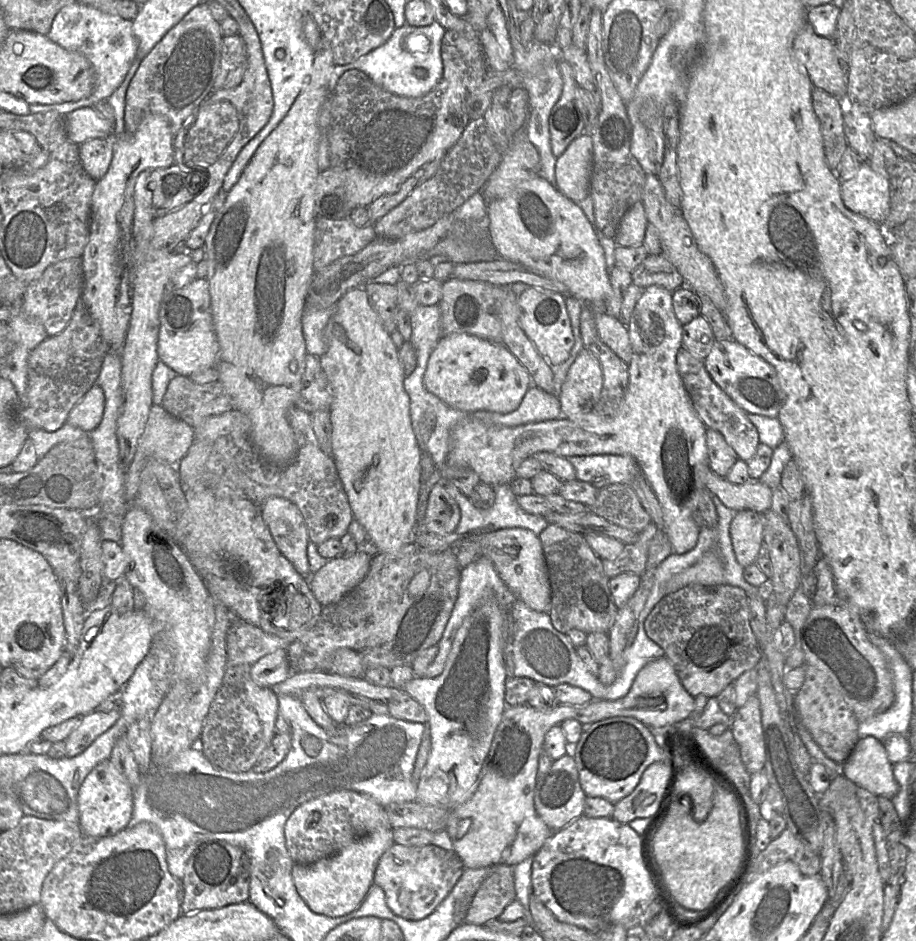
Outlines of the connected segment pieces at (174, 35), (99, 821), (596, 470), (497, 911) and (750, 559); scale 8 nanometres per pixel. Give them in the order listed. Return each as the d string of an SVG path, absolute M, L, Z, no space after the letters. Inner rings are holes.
M201 2L192 8L172 27L141 61L128 87L125 104L125 133L133 134L147 115L157 114L168 120L173 134L176 135L212 94L220 67L222 39L220 23L215 20L205 2Z
M110 760L98 764L83 782L78 794L79 825L84 836L112 836L131 822L134 809L134 789L115 769Z
M592 454L567 459L575 469L576 479L597 489L616 483L631 485L642 474L636 460L627 455Z
M491 866L492 873L476 892L464 922L484 925L497 919L504 909L516 900L514 866Z
M751 509L738 511L730 525L730 536L739 564L745 568L755 563L764 542L764 513Z

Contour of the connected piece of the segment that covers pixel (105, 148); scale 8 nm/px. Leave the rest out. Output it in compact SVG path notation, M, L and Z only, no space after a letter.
M93 138L79 146L79 158L85 172L95 181L107 173L112 159L113 146L103 138Z

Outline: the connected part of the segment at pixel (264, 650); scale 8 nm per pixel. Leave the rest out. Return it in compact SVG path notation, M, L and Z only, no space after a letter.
M231 620L227 632L228 658L239 658L239 649L244 660L253 666L261 658L278 649L286 649L288 641L242 620Z

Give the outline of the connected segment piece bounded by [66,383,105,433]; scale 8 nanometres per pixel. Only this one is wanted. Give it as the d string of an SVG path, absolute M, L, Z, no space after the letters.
M95 383L73 407L66 422L90 433L100 424L104 407L104 392Z

